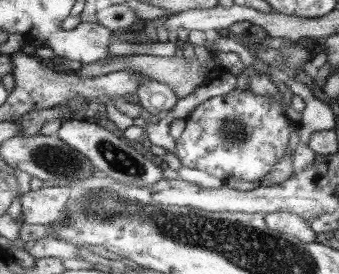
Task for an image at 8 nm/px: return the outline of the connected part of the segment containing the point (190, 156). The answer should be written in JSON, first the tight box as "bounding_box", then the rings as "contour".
{"bounding_box":[176,88,294,182],"contour":[[[235,88],[226,95],[204,101],[185,120],[186,129],[176,140],[176,153],[181,165],[206,171],[224,181],[235,177],[258,182],[286,154],[294,123],[291,121],[288,127],[288,119],[280,105],[275,97],[257,95],[250,88]]]}

